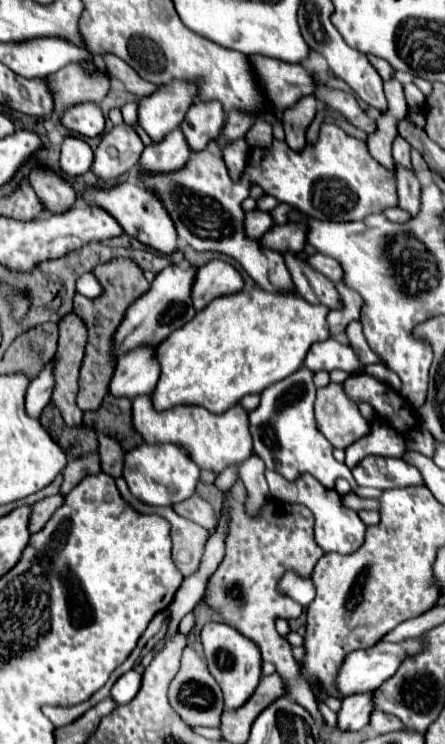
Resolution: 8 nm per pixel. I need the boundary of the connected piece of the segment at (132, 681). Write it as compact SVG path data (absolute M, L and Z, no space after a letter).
M131 669L127 671L123 677L119 677L119 681L113 685L111 689L111 697L123 705L123 703L129 703L141 689L141 673L137 669Z

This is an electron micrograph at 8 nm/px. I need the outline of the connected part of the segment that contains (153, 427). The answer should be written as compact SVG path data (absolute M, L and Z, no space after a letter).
M137 395L133 399L133 423L147 443L177 443L191 453L191 459L201 469L211 469L221 473L227 465L243 463L253 453L249 415L239 403L221 415L209 413L207 409L201 409L197 405L195 407L185 405L161 413L153 409L151 395Z

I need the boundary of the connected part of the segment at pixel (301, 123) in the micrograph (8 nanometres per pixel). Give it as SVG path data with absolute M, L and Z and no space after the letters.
M311 95L301 97L301 101L283 111L285 141L293 151L301 151L305 147L305 133L307 127L313 123L315 113L317 113L317 101Z

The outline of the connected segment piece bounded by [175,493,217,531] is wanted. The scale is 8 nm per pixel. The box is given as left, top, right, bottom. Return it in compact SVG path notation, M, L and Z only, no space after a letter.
M193 493L193 497L189 497L187 501L181 501L181 505L177 505L175 509L181 517L195 521L195 523L205 527L207 531L213 531L217 527L215 509L199 493Z

